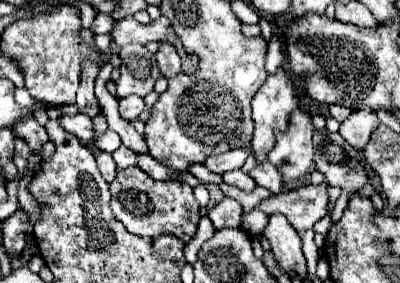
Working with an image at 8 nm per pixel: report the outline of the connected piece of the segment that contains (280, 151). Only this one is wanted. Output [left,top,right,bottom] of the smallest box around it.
[268,110,314,182]

